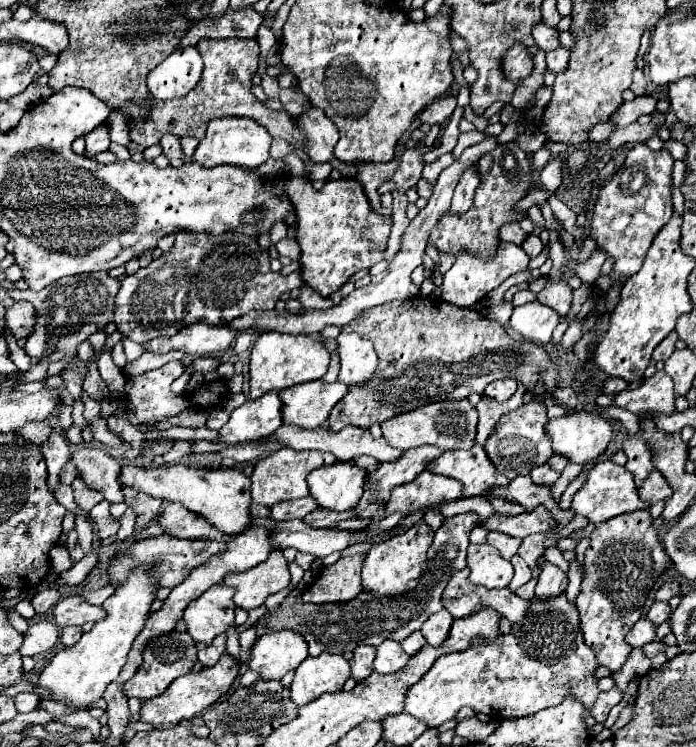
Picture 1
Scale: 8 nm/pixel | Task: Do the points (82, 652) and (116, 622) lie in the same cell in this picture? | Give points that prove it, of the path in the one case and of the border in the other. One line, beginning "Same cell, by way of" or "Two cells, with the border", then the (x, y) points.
Same cell, by way of (104, 644)

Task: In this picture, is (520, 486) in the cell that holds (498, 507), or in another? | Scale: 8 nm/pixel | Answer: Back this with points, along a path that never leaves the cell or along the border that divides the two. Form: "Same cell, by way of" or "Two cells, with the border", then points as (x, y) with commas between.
Two cells, with the border (490, 498), (498, 497), (503, 498), (505, 501), (515, 502), (519, 505), (522, 505), (526, 510)

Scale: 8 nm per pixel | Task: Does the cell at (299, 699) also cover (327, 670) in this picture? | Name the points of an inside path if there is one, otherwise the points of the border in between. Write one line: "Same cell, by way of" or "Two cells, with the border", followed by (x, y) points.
Same cell, by way of (310, 682)

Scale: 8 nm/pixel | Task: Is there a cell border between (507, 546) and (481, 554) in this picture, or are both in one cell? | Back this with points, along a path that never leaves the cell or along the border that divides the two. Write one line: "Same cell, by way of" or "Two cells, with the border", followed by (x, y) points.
Two cells, with the border (487, 542), (489, 543), (489, 545), (492, 545), (496, 549), (496, 552), (499, 552), (499, 555), (501, 555), (503, 559), (510, 560)

